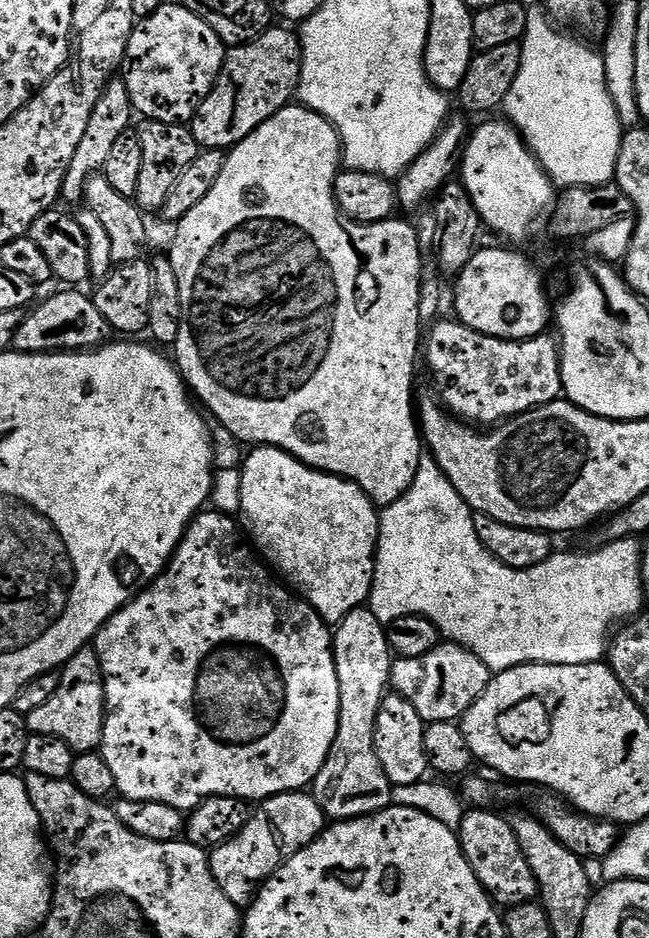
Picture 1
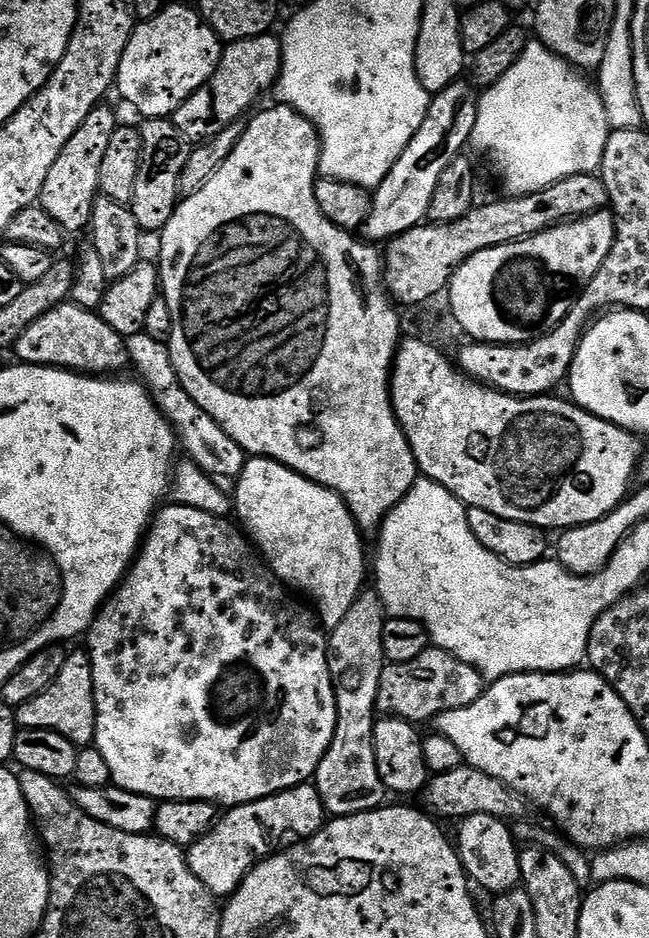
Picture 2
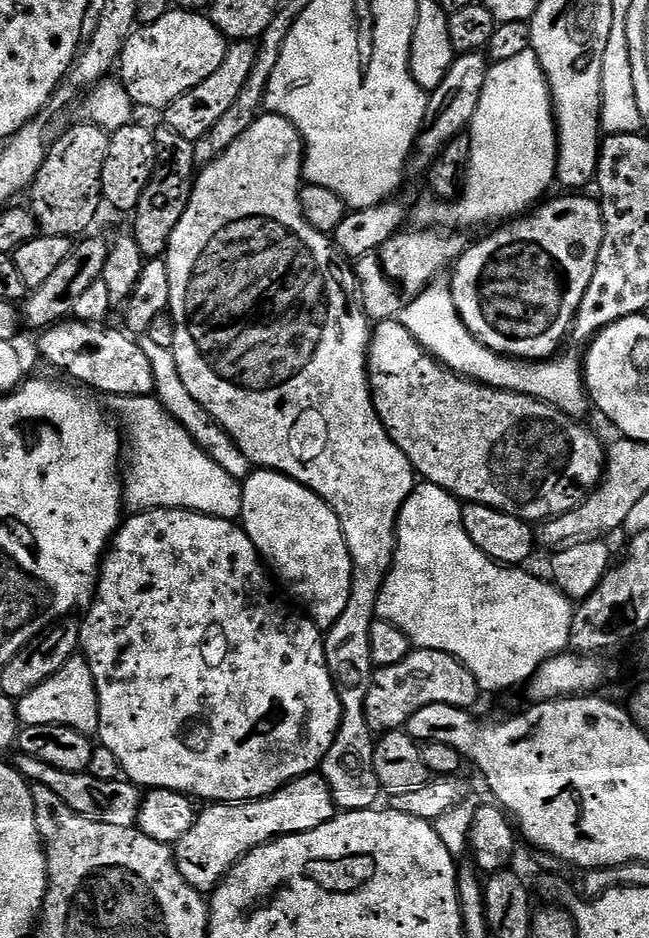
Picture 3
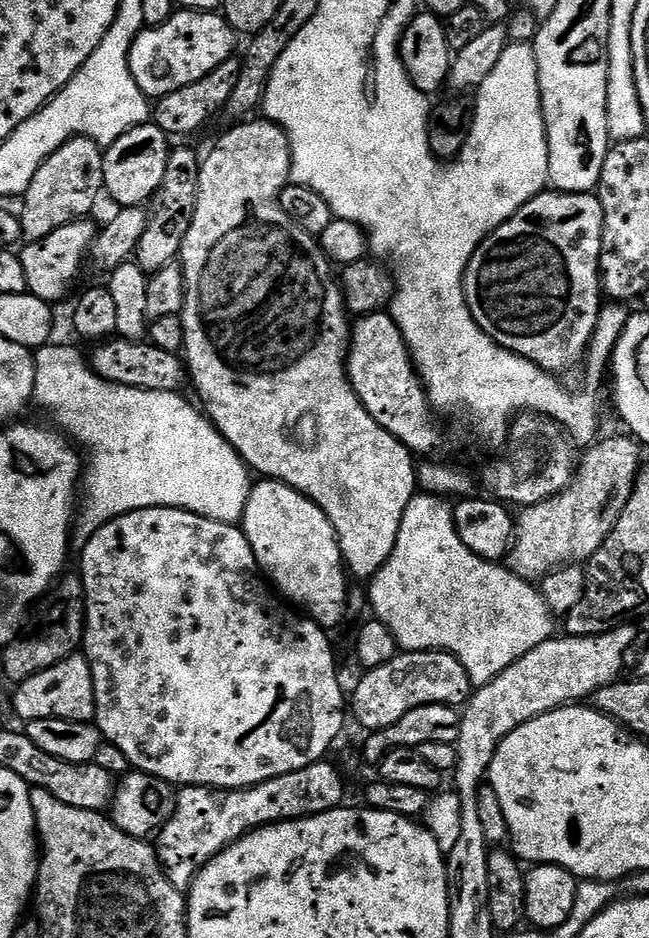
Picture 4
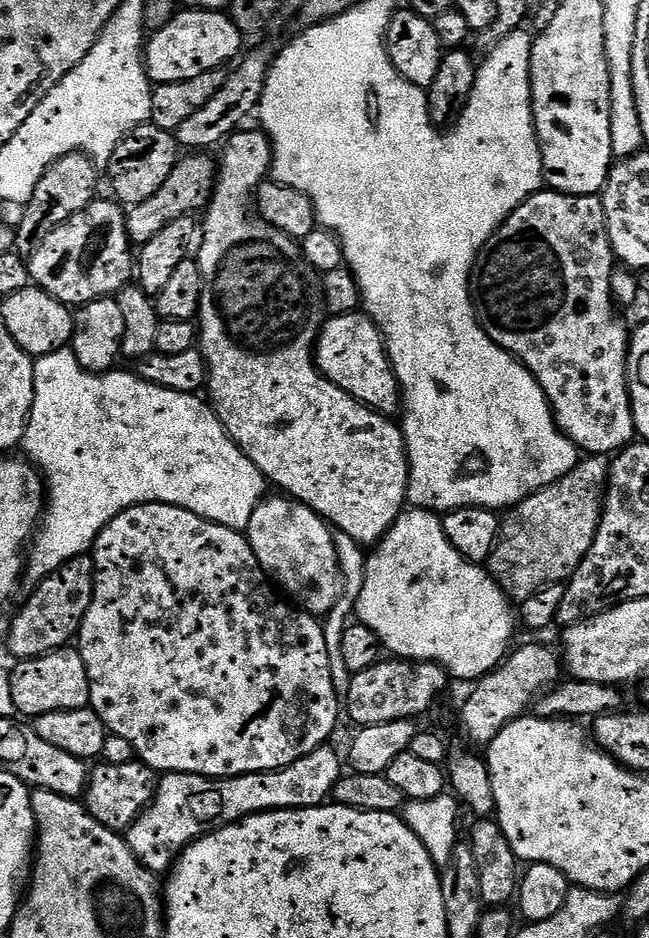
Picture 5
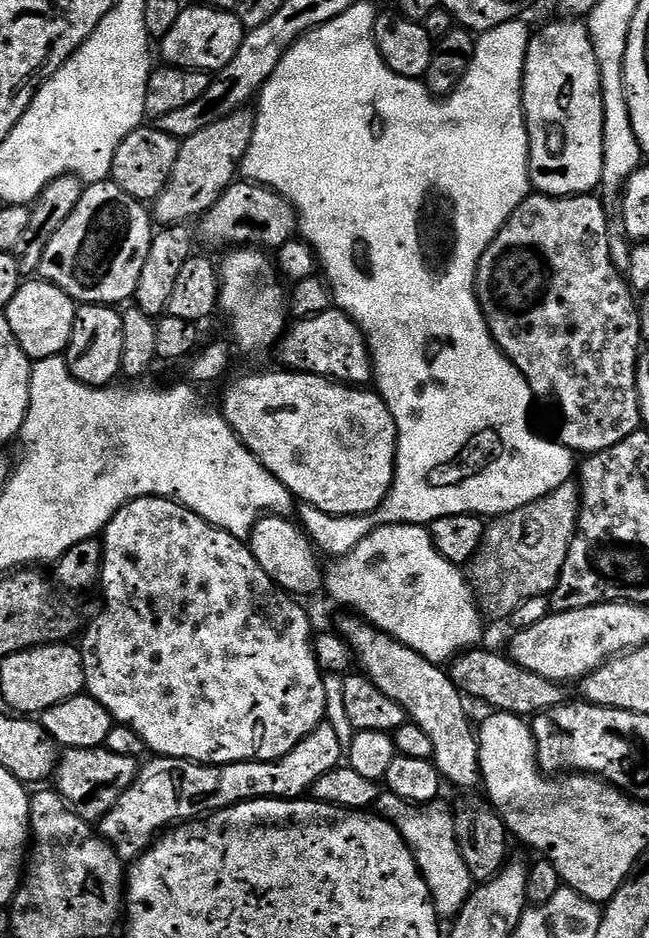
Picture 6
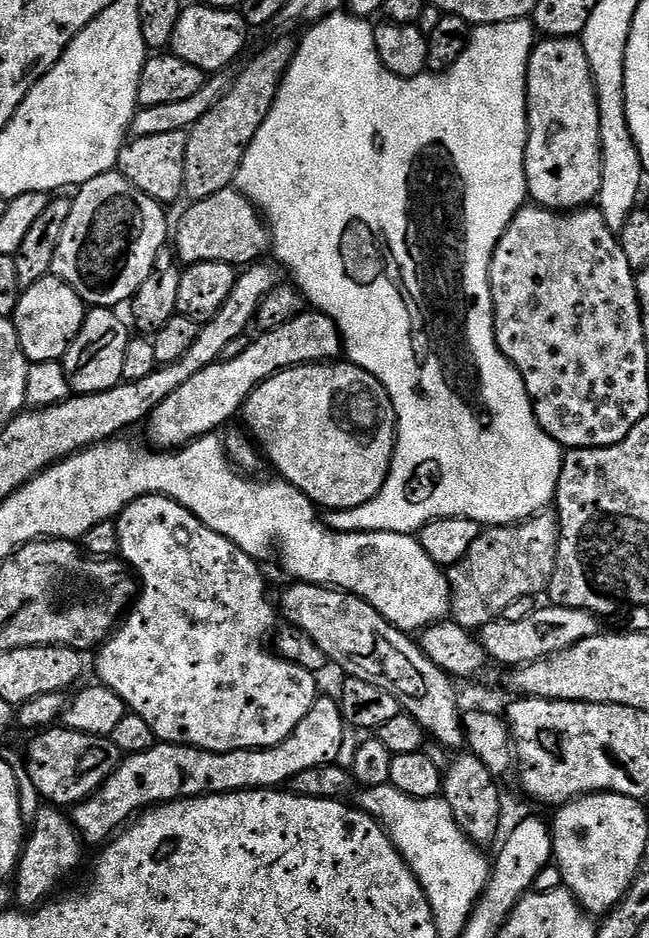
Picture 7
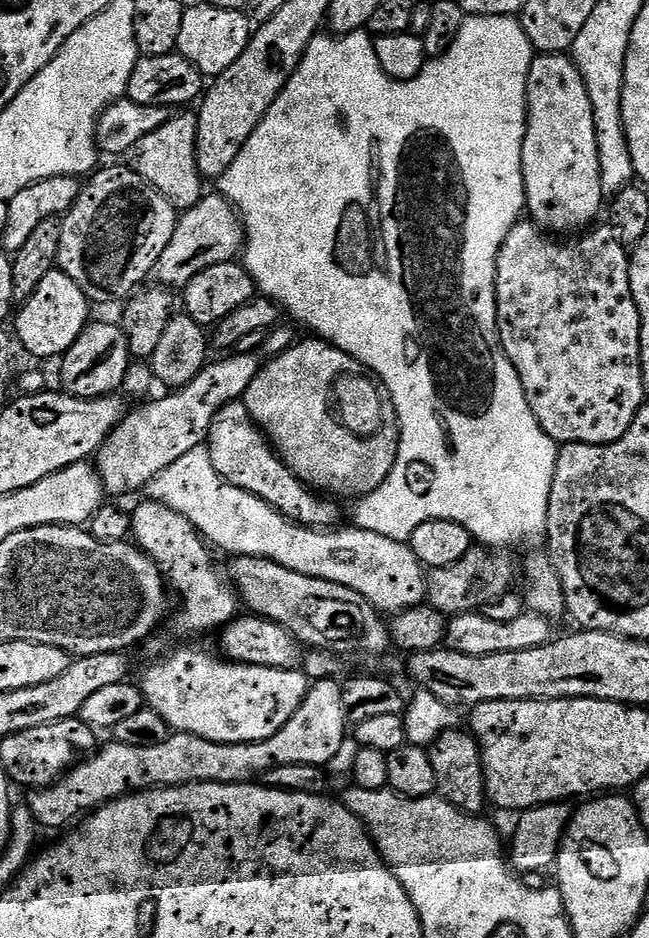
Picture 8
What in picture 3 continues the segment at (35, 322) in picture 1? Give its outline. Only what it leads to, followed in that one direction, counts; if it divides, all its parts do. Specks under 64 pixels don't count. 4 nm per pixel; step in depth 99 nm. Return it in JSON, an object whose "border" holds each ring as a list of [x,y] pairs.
{"border":[[[75,318],[65,319],[39,333],[40,352],[58,371],[96,392],[105,392],[105,397],[153,395],[156,388],[150,359],[127,331],[108,327],[83,324]]]}

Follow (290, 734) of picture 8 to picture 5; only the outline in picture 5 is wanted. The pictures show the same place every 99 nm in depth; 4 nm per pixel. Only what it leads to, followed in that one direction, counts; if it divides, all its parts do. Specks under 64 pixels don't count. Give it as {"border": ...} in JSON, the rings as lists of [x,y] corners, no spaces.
{"border":[[[325,746],[306,754],[298,762],[273,772],[255,772],[241,776],[203,776],[202,774],[182,774],[181,772],[165,772],[159,777],[156,785],[156,797],[152,799],[148,809],[134,821],[126,833],[130,850],[140,860],[140,865],[153,874],[171,873],[172,865],[180,858],[180,853],[189,848],[202,836],[209,836],[228,824],[245,820],[255,812],[277,812],[283,808],[319,808],[331,797],[334,786],[340,781],[342,756]]]}

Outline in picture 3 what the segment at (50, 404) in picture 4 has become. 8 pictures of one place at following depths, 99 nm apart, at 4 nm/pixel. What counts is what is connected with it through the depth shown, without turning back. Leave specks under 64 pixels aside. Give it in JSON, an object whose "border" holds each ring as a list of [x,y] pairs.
{"border":[[[155,395],[113,396],[110,404],[116,411],[115,419],[126,433],[127,443],[128,440],[132,443],[132,472],[125,471],[122,476],[122,496],[127,507],[129,504],[132,510],[187,508],[190,512],[201,512],[207,516],[231,521],[239,517],[244,493],[241,481],[231,477],[222,466],[218,466],[218,462],[196,444],[191,434],[163,408]]]}

